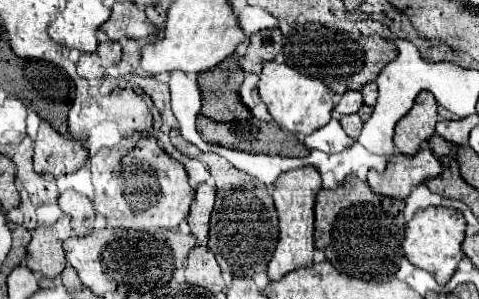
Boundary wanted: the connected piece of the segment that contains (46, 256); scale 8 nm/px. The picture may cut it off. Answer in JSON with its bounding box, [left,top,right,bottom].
[27,217,71,279]

